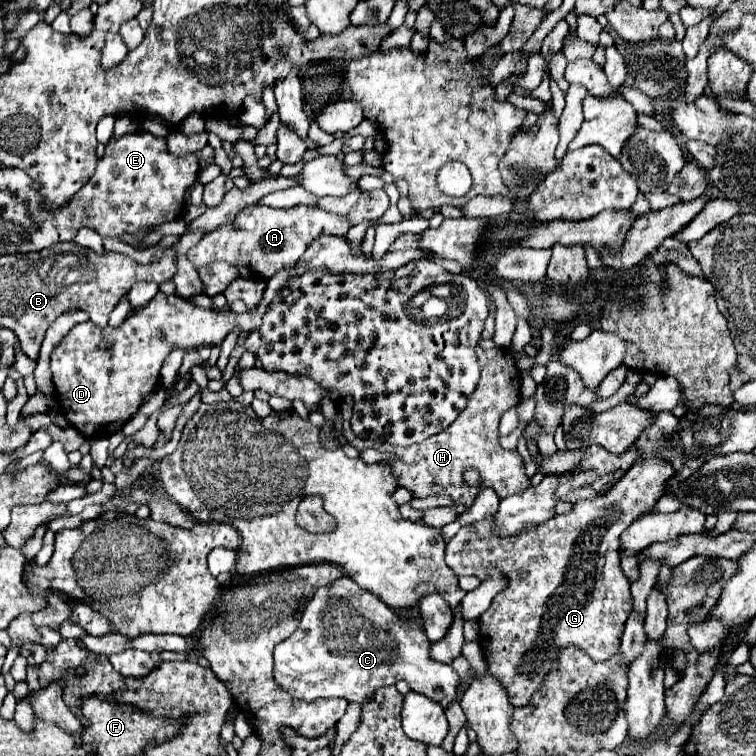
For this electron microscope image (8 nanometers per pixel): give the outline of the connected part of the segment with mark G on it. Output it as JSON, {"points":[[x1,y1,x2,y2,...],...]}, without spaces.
{"points":[[661,411,655,417,653,427,649,427,635,443,635,447,641,451,639,461,607,495,581,501,569,513,555,515,541,525,527,527,527,531,523,529,509,537,495,535,495,519,489,515,473,525,461,527,459,533,447,543,445,559,457,575,475,575,483,579,483,569,499,567,505,569,509,577,509,587,493,599,491,607,479,619,479,645,489,665,489,673,501,681,511,705,523,707,529,703,529,697,543,685,555,655,559,655,565,645,573,643,581,647,593,661,611,659,619,651,623,627,633,609,629,581,619,567,619,537,641,513,649,513,667,493,667,481,675,475,675,469,667,465,667,461,661,461,655,449,663,443,665,435,675,431,677,423,677,417,667,411]]}

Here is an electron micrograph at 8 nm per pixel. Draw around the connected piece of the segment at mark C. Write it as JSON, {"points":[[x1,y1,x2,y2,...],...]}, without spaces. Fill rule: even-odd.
{"points":[[343,575,331,585,319,587,301,617,299,629,275,647,275,683,301,701,343,697,367,703,381,687,407,681,417,693,427,695,447,709,457,701,461,679,457,671,429,657,429,639,423,629,401,619,377,595]]}

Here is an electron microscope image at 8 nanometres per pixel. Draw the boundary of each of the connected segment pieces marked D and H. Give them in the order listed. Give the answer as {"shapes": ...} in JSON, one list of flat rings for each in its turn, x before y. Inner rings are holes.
{"shapes":[[[277,275,269,279,261,305,255,311,245,311,241,315,207,311,177,295,165,295,159,291,147,307,131,313,117,329,101,329,91,321,75,325,51,353,51,371,57,389,55,401,59,411,77,431,89,435,89,439,119,431,119,427,137,413,143,399,159,387,159,369,169,351,189,351,205,345,215,347,221,345,235,327,241,331,257,329,263,311,267,311,267,305,279,293,277,279]],[[477,347,477,357,481,365,481,379,473,395,469,397,463,413,459,413,459,417,439,435,433,435,419,445,411,445,411,451,407,451,407,447,399,447,399,451,395,451,399,459,391,463,391,469,399,477,399,485,409,489,415,497,447,493,449,497,453,497,455,503,461,501,465,503,465,507,471,507,479,487,465,485,463,473,469,467,479,471,481,487,495,489,501,499,507,495,515,495,531,485,531,479,525,475,521,455,517,451,505,451,499,445,499,419,521,399,521,373,509,349]]]}

